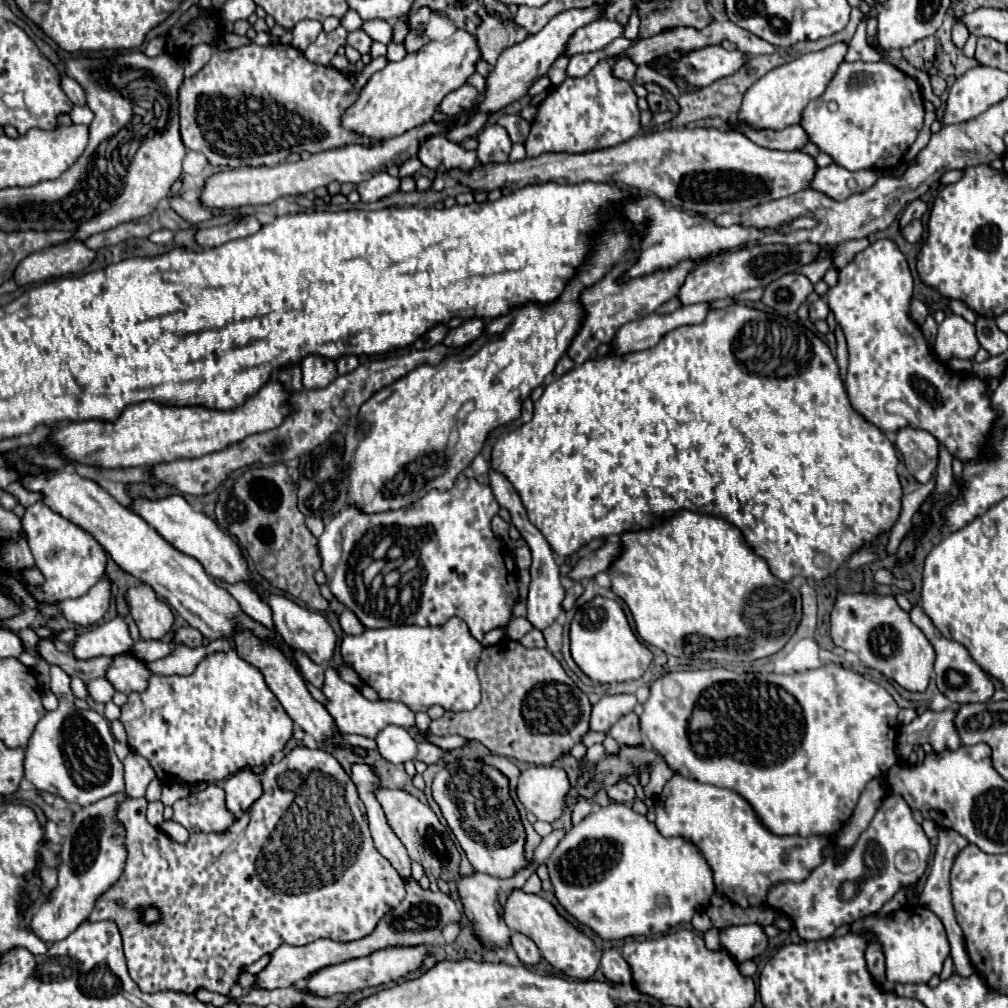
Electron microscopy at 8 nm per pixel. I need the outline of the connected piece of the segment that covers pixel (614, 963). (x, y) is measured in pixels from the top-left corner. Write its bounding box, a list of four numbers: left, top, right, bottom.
[601,950,631,984]

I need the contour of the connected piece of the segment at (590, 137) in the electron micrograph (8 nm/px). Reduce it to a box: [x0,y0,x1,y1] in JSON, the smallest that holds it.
[525,58,641,156]

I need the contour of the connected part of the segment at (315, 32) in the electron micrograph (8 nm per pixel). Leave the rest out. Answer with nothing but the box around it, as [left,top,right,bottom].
[291,20,323,52]

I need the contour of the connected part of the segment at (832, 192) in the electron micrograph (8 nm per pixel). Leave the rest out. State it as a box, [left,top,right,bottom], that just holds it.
[809,164,881,200]

